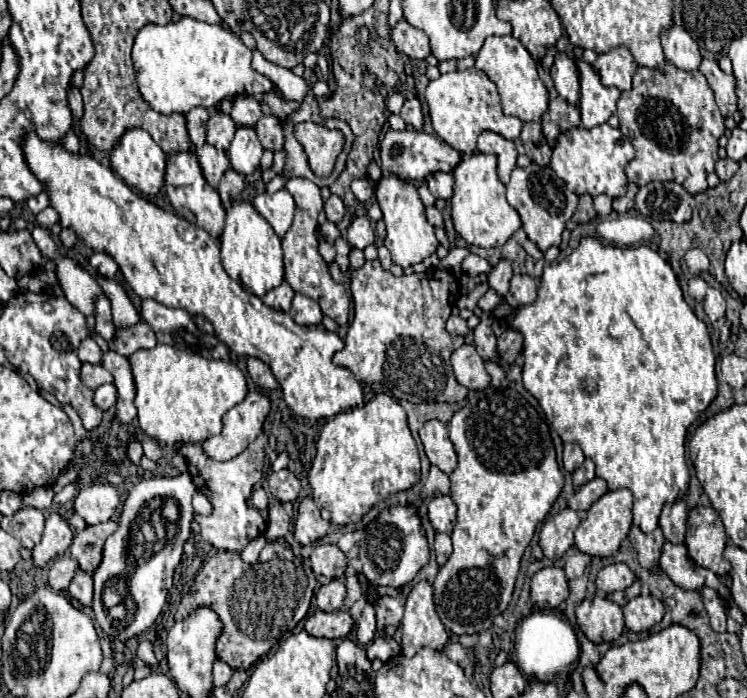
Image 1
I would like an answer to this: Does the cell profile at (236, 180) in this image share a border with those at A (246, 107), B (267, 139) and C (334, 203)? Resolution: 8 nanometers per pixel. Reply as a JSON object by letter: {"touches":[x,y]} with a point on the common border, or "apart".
{"A":"apart","B":"apart","C":"apart"}

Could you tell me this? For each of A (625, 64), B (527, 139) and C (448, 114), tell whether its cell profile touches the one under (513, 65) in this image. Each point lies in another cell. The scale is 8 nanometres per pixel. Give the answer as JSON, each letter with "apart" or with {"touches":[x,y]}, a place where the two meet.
{"A":"apart","B":{"touches":[532,121]},"C":{"touches":[498,95]}}

